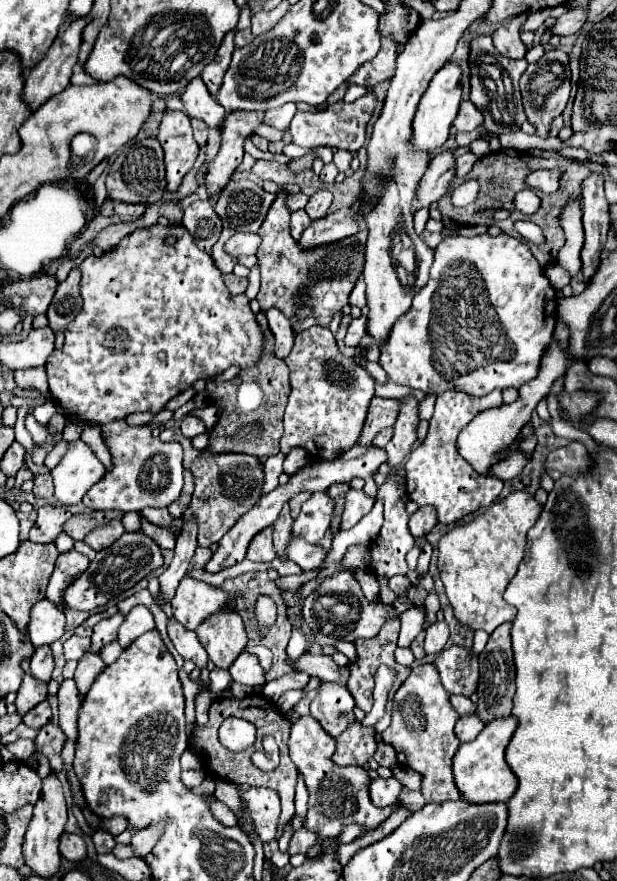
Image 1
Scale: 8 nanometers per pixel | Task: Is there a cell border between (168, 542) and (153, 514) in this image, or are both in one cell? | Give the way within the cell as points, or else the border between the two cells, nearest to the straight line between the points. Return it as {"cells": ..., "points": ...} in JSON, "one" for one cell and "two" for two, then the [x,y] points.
{"cells":"two","points":[[142,517],[146,518],[146,520],[149,520],[152,524],[155,524],[156,526],[169,527],[175,537]]}

